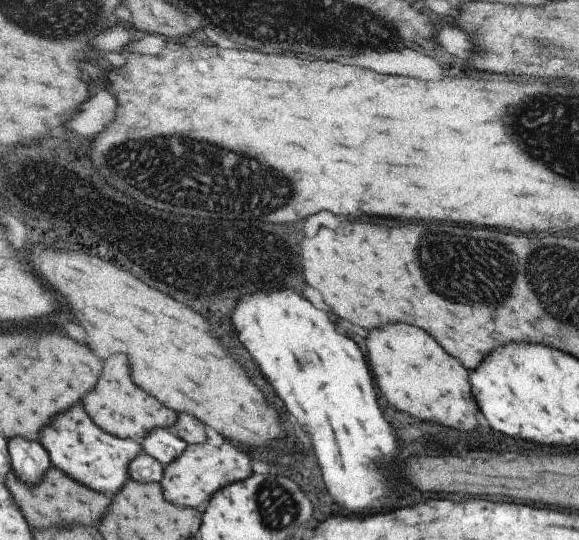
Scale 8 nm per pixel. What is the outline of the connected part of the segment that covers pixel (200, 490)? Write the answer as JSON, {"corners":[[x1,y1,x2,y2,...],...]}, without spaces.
{"corners":[[223,442,219,448,211,444,186,444,185,450,173,462,162,467,163,478,159,486,163,498,175,506,198,510,211,498,211,494,221,490,223,486,241,482,251,476,249,458,227,442]]}

